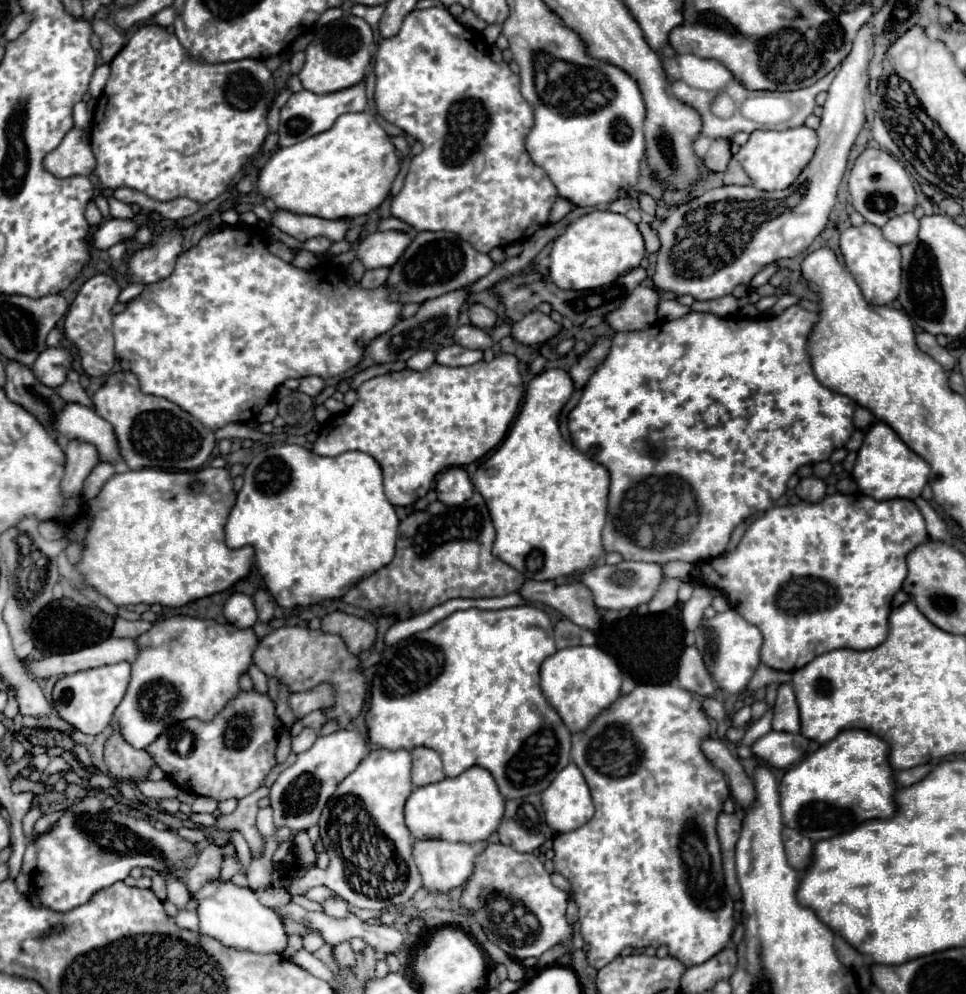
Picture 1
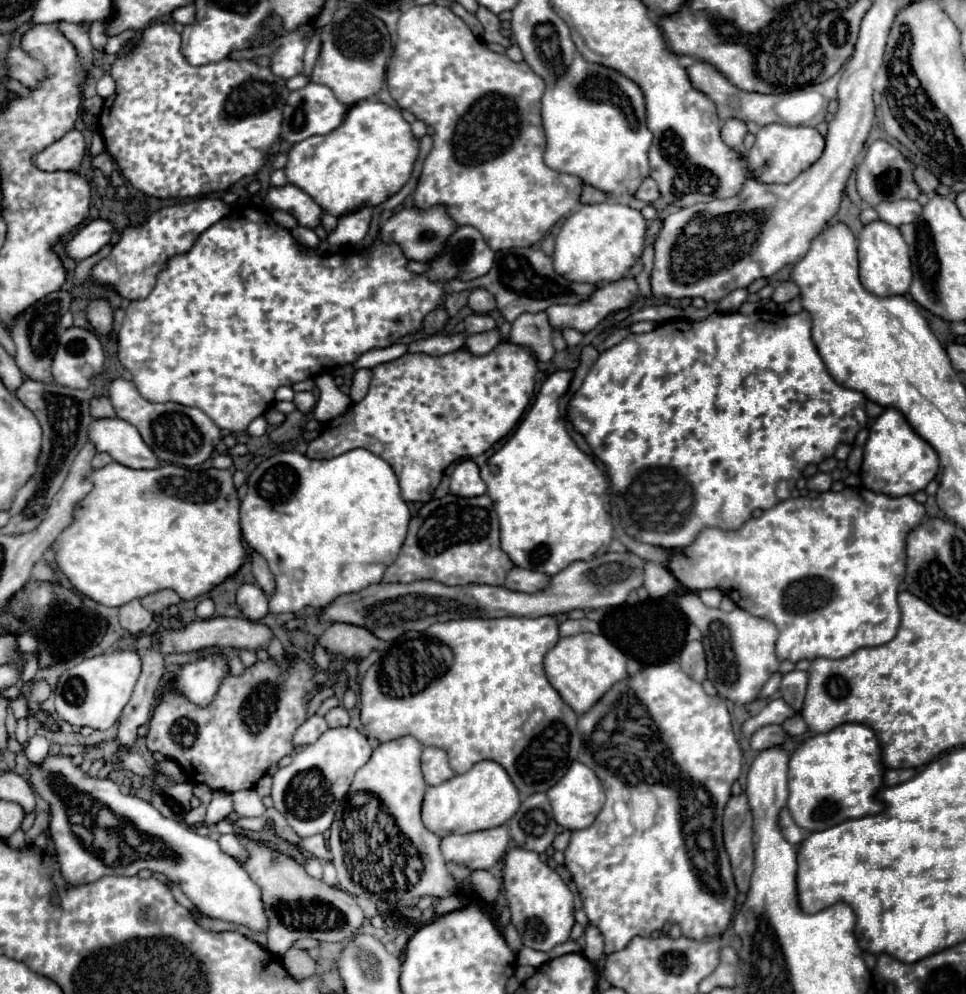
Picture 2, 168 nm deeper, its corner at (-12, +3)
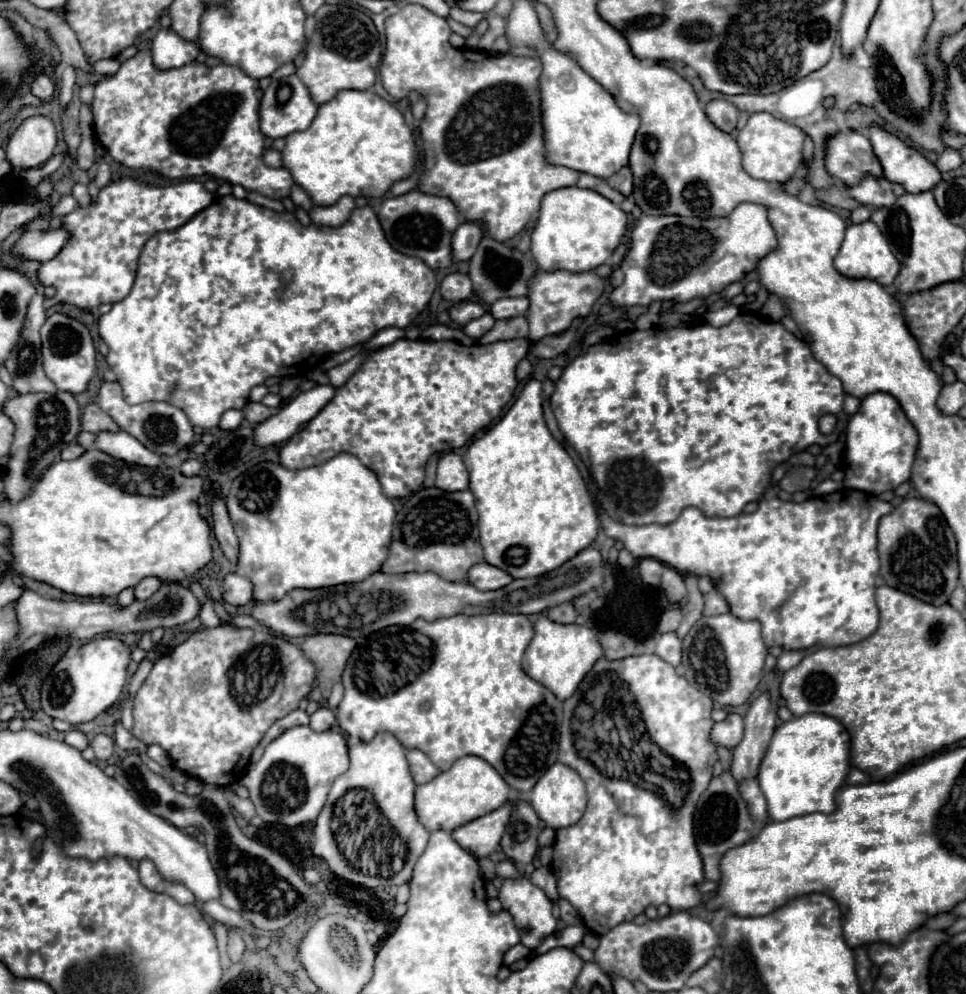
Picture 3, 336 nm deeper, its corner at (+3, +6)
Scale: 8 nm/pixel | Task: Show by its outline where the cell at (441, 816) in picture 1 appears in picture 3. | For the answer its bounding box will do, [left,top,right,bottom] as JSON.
[415,756,509,830]

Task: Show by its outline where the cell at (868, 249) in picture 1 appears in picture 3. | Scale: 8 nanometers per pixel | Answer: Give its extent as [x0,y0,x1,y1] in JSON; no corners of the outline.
[835,220,901,288]

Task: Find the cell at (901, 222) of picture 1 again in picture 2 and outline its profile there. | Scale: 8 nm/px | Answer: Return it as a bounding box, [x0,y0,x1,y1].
[876,199,922,227]

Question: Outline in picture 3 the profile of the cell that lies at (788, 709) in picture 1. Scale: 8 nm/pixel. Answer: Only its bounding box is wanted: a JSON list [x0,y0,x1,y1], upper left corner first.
[777,650,807,670]

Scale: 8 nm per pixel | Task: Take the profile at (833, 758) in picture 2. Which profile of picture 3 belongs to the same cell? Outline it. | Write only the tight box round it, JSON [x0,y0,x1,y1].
[757,712,851,820]

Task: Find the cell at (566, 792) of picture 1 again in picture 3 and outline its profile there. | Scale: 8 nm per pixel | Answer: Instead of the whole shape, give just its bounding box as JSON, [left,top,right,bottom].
[529,762,587,830]

